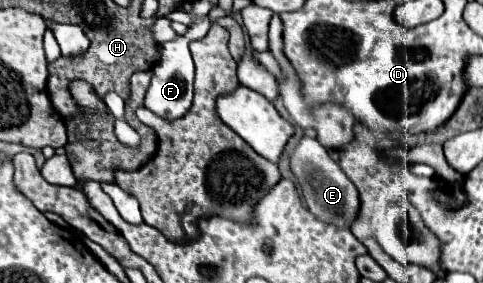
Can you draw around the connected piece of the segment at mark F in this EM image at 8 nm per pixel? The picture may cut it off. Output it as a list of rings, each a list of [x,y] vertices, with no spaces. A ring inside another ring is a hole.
[[[208,16],[196,18],[192,24],[188,24],[188,30],[184,34],[178,34],[176,40],[172,42],[164,42],[158,46],[160,52],[160,60],[152,66],[152,80],[146,92],[146,100],[144,106],[152,108],[154,114],[158,114],[160,118],[166,120],[176,120],[182,118],[182,114],[186,114],[186,110],[190,110],[192,106],[192,84],[194,84],[194,64],[192,64],[192,56],[190,56],[190,44],[194,40],[200,40],[208,34],[210,28],[210,20]]]

